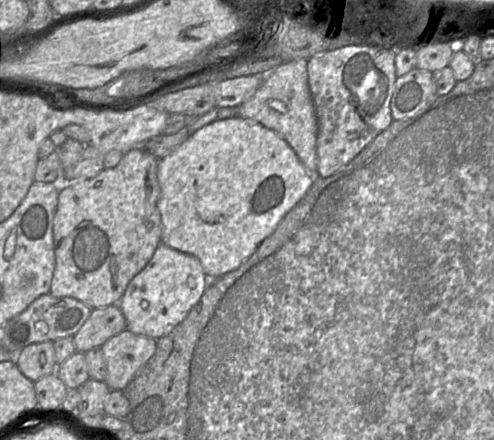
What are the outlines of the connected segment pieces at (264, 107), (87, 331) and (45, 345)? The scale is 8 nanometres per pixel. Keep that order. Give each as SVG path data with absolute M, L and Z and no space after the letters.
M308 59L285 61L268 73L254 95L238 106L238 115L256 121L282 136L305 169L317 174L317 117L308 85Z
M118 305L92 309L88 319L73 336L76 352L86 353L100 348L125 329L126 321Z
M54 341L33 343L14 356L14 361L24 376L36 382L56 372Z

